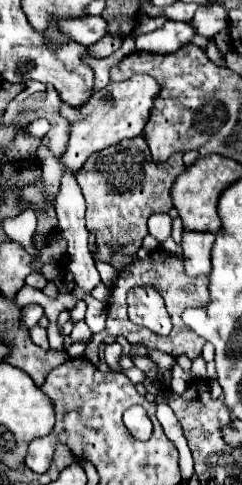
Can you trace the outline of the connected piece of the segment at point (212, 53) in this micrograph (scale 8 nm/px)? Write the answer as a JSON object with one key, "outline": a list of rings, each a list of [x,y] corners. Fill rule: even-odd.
{"outline":[[[213,37],[210,38],[209,45],[205,49],[208,58],[215,63],[217,66],[226,67],[226,60],[219,53],[216,44],[214,43]]]}

